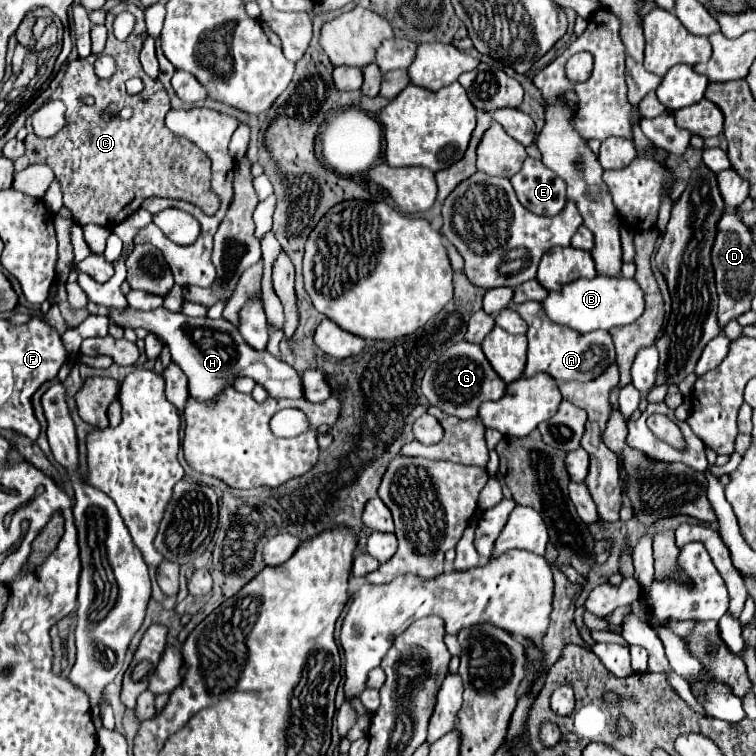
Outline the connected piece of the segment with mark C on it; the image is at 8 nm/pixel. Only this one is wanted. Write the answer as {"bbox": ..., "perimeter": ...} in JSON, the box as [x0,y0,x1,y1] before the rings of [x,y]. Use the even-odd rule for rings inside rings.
{"bbox":[14,3,220,227],"perimeter":[[[120,3],[112,7],[106,15],[106,29],[108,41],[100,55],[110,55],[116,59],[116,73],[110,79],[100,79],[94,73],[94,61],[100,55],[68,61],[64,77],[50,97],[66,105],[66,125],[54,137],[40,139],[34,135],[28,118],[25,124],[28,132],[24,140],[25,153],[14,161],[16,171],[22,171],[34,163],[46,163],[62,187],[64,207],[72,211],[72,219],[78,225],[94,223],[112,227],[138,211],[142,201],[148,197],[184,199],[200,207],[206,215],[214,215],[220,201],[210,189],[210,159],[194,143],[172,135],[164,127],[164,115],[170,111],[168,95],[162,83],[150,79],[140,67],[138,53],[146,39],[142,9],[136,3]],[[122,11],[130,11],[136,17],[136,27],[126,41],[118,41],[112,33],[112,21]],[[130,77],[140,77],[144,81],[142,93],[126,93],[124,83]],[[84,95],[94,97],[96,103],[92,107],[84,105]],[[122,107],[132,107],[132,117],[128,121],[102,121],[98,117],[98,111],[102,109],[118,111]]]}

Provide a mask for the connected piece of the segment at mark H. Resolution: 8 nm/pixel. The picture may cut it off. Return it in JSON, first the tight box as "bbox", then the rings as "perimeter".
{"bbox":[110,307,304,401],"perimeter":[[[128,307],[126,313],[120,313],[116,309],[110,309],[110,317],[114,323],[122,327],[144,327],[150,333],[158,335],[164,345],[168,345],[172,361],[176,361],[182,371],[188,377],[188,391],[192,397],[200,401],[208,401],[214,397],[222,387],[230,385],[238,375],[252,377],[256,383],[260,383],[270,397],[276,399],[304,399],[302,389],[302,377],[284,361],[276,359],[268,351],[256,351],[254,347],[248,347],[240,331],[226,321],[226,319],[210,319],[210,317],[186,317],[182,313],[172,313],[164,307],[154,311],[134,311]]]}

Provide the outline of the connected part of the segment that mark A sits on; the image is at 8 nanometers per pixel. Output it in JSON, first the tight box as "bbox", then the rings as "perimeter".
{"bbox":[506,301,616,383],"perimeter":[[[526,301],[520,305],[510,303],[506,309],[516,311],[524,321],[532,327],[532,337],[528,339],[526,369],[524,377],[534,377],[536,373],[548,373],[558,383],[566,381],[592,381],[600,377],[614,361],[616,351],[610,333],[606,331],[592,331],[592,333],[578,333],[570,327],[558,325],[544,315],[544,309],[536,301]]]}

